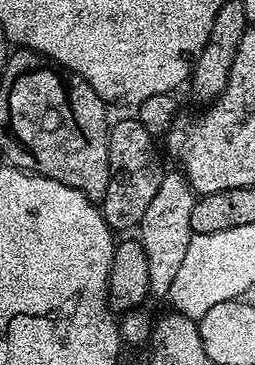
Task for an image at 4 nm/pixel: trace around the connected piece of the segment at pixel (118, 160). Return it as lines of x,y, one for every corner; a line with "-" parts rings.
139,118
116,120
109,126
108,131
108,152
110,153
110,179
107,182
106,193
100,203
101,215
106,220
107,225
113,231
122,233
124,229
132,230
139,226
142,217
146,213
146,208
150,205
151,198
158,191
164,176
164,169
160,167
158,153
152,141
153,134
145,129

